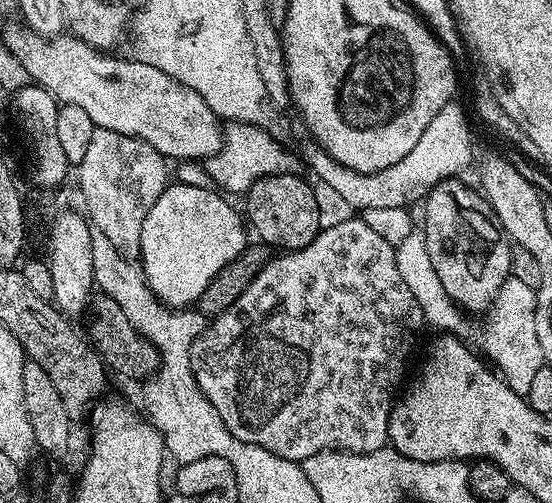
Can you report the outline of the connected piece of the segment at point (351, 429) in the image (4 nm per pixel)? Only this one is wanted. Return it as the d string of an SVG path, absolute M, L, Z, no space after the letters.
M351 217L355 218L335 222L332 226L324 225L319 235L305 248L280 253L280 258L272 257L267 261L249 284L249 288L245 288L245 292L237 296L230 308L214 315L212 322L215 323L212 326L210 323L191 346L191 367L197 384L201 392L205 392L209 404L217 408L217 416L221 416L225 428L229 428L229 432L233 432L237 440L257 444L285 460L300 464L309 456L326 450L345 450L348 454L372 454L388 445L387 429L393 399L396 397L395 385L403 378L403 365L415 346L419 329L425 326L417 296L409 292L405 280L401 280L401 272L397 272L395 246L377 232L373 232L373 228L369 228L369 224L365 224L362 217Z

